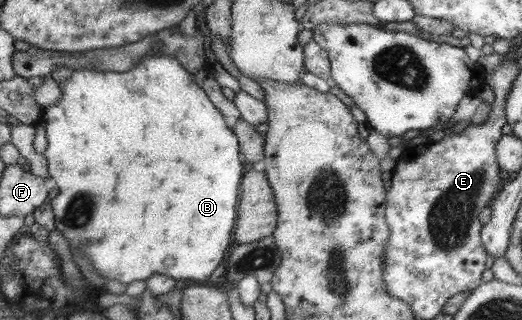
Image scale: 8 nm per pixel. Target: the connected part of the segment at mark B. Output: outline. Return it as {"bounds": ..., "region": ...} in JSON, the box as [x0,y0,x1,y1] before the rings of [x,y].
{"bounds":[43,55,242,285],"region":[[[154,55],[150,57],[142,57],[140,59],[142,63],[138,63],[136,67],[132,67],[130,71],[126,73],[102,73],[102,71],[96,71],[96,69],[74,69],[71,73],[71,76],[68,79],[65,79],[60,82],[62,86],[62,99],[50,107],[44,108],[43,119],[46,121],[46,137],[48,141],[47,149],[45,150],[46,159],[48,159],[49,164],[49,176],[55,180],[55,185],[57,186],[57,195],[50,200],[54,213],[56,216],[56,227],[57,230],[69,241],[71,250],[77,249],[82,253],[82,257],[88,261],[90,267],[96,269],[98,275],[105,280],[117,281],[127,285],[132,283],[132,281],[145,281],[150,277],[150,275],[166,275],[175,281],[180,280],[194,280],[202,281],[202,279],[210,278],[210,273],[216,269],[216,265],[222,261],[226,249],[228,249],[228,243],[230,243],[230,233],[232,233],[232,227],[234,227],[234,213],[236,213],[236,195],[238,195],[238,185],[242,185],[240,177],[242,177],[242,165],[238,161],[238,143],[236,143],[236,135],[232,133],[232,129],[224,125],[224,119],[220,112],[212,105],[212,102],[208,99],[207,95],[202,93],[202,89],[198,85],[192,83],[190,79],[190,73],[176,59],[170,57],[163,57],[160,55]]]}

